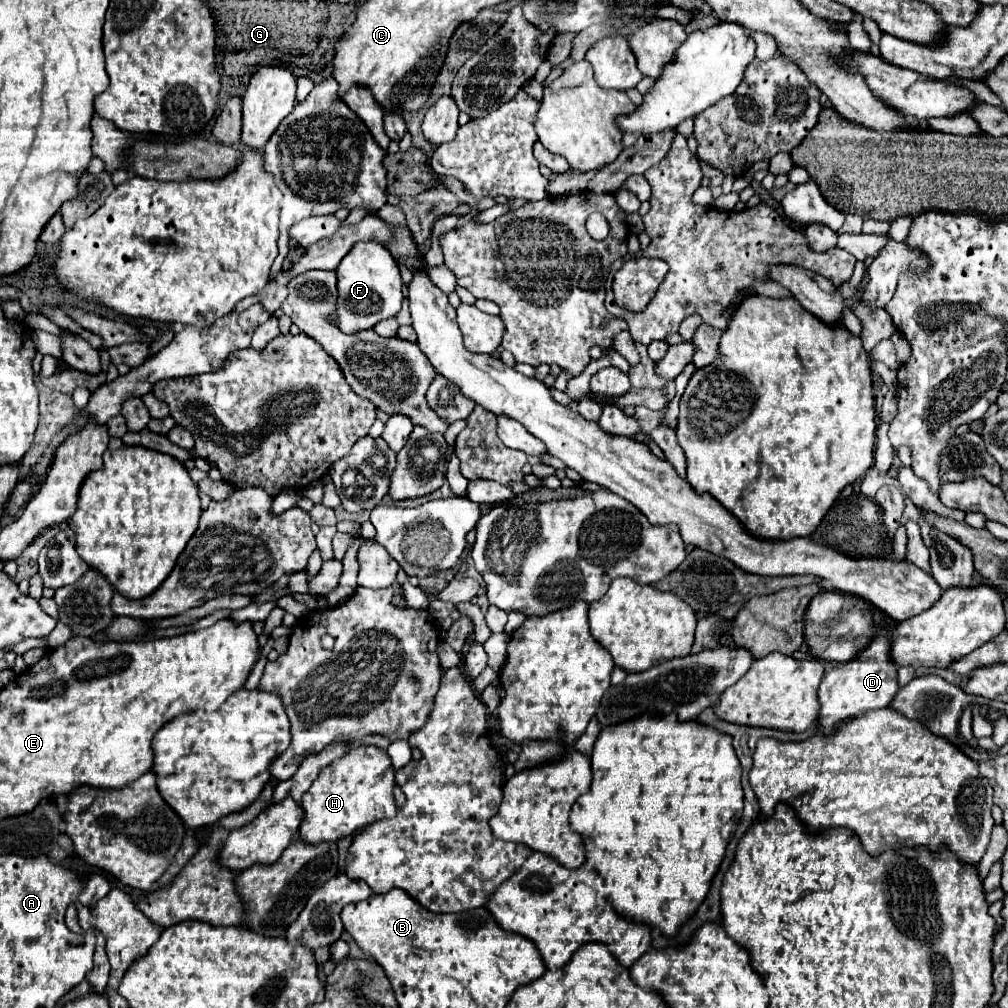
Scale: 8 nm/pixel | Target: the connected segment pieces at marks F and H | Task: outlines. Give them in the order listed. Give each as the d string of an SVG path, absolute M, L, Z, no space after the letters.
M361 241L347 253L347 257L337 267L337 279L339 279L339 301L337 301L337 313L335 323L339 323L339 329L345 329L345 333L355 333L359 329L371 329L375 323L395 317L401 311L403 303L403 281L399 267L385 249L385 245L377 241Z
M361 745L347 751L341 759L327 765L303 795L301 803L305 819L299 827L301 839L311 843L337 841L353 835L359 827L365 827L373 821L395 817L395 785L395 769L385 749L377 745Z

